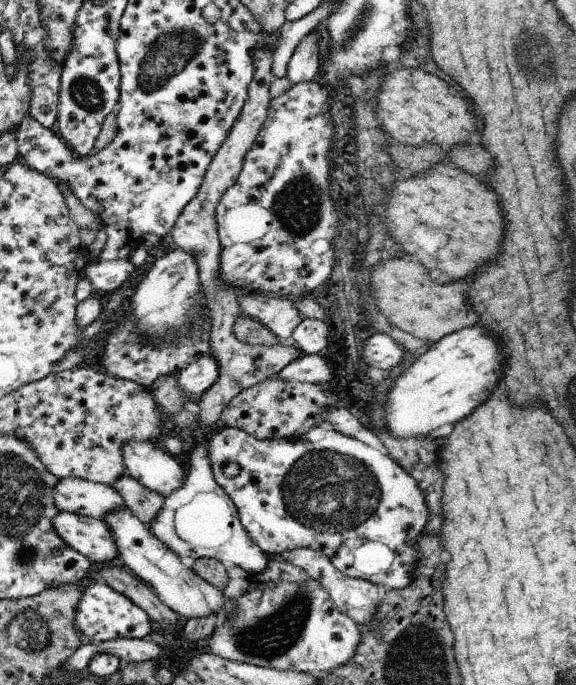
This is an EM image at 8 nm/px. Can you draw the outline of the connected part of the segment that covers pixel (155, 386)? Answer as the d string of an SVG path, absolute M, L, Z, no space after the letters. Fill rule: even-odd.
M171 373L169 376L160 376L149 387L153 400L158 404L159 408L164 410L167 417L178 414L180 410L184 409L186 402L198 403L201 398L201 396L190 398L184 390L178 388L177 379L178 375L176 373Z

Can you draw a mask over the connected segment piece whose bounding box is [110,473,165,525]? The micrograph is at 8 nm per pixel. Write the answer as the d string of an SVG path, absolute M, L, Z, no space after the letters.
M126 473L110 486L122 496L125 506L132 510L132 514L138 516L138 520L144 524L150 525L164 506L165 497L162 494L148 490L144 484Z

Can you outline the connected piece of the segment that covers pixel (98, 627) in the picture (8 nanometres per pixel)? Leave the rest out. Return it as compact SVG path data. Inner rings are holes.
M91 580L88 588L82 592L80 602L76 606L76 618L74 618L74 628L79 635L90 638L92 643L120 638L149 638L152 631L151 623L148 614L142 608L136 606L132 600L119 594L109 585L97 584L93 580Z

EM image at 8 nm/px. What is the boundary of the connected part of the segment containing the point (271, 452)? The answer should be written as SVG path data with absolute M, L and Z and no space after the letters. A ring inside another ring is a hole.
M232 426L215 427L209 432L206 438L206 448L208 448L208 460L215 482L230 496L232 502L236 506L238 518L244 530L253 542L268 556L283 557L288 552L292 552L298 548L310 548L322 551L323 554L334 564L334 568L348 578L360 578L368 580L376 586L386 586L386 588L406 588L412 582L412 574L416 570L416 542L418 538L424 534L426 524L428 524L428 508L426 508L426 500L424 494L420 492L418 484L412 476L406 474L404 470L392 459L388 454L367 446L354 437L348 437L333 428L327 426L314 426L304 434L292 436L292 438L266 438L266 440L258 440L250 434L246 434L240 428L232 428ZM227 463L236 463L239 466L239 474L235 477L227 478L223 469Z

